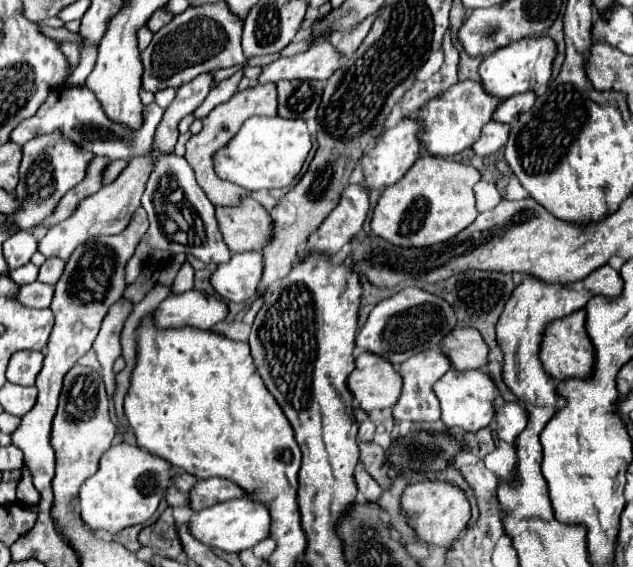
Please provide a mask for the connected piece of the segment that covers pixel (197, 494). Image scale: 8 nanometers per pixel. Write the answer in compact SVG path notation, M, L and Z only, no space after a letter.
M209 478L209 480L199 480L191 492L189 492L189 502L191 508L203 510L209 506L215 506L219 502L227 502L233 498L241 498L243 492L241 488L235 488L233 482L225 480L225 478Z

